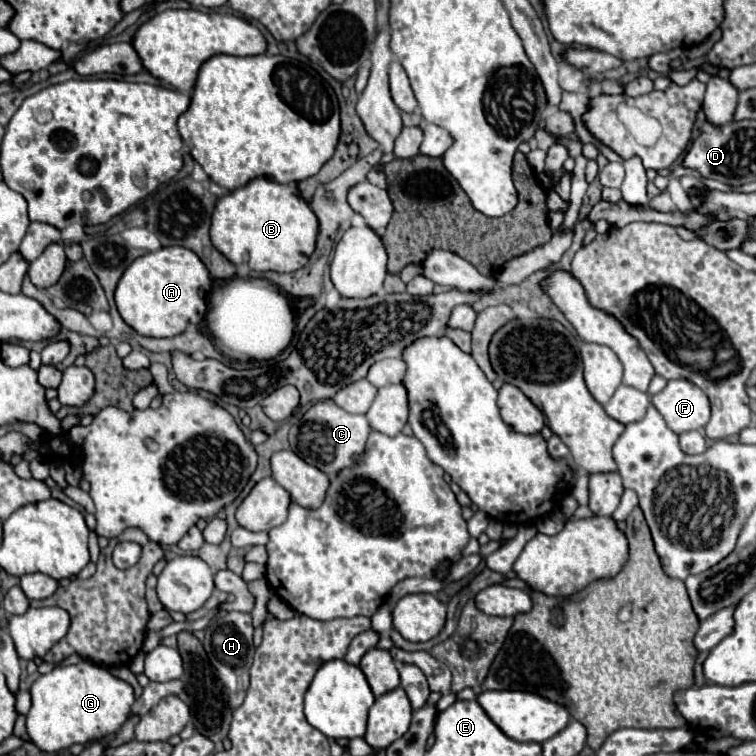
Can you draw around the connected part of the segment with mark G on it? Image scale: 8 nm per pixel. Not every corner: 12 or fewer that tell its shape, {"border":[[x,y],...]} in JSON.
{"border":[[92,661],[32,683],[26,731],[48,753],[116,733],[134,689]]}

